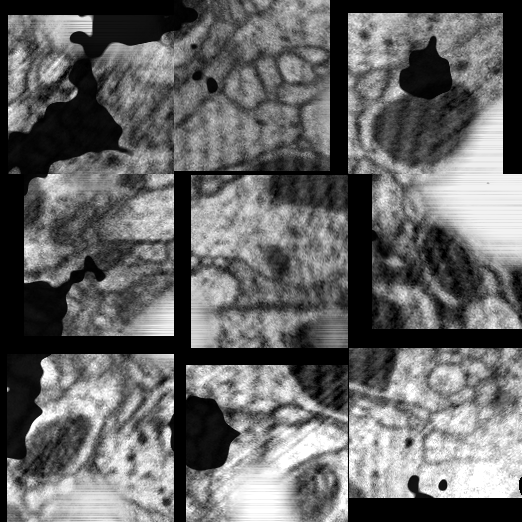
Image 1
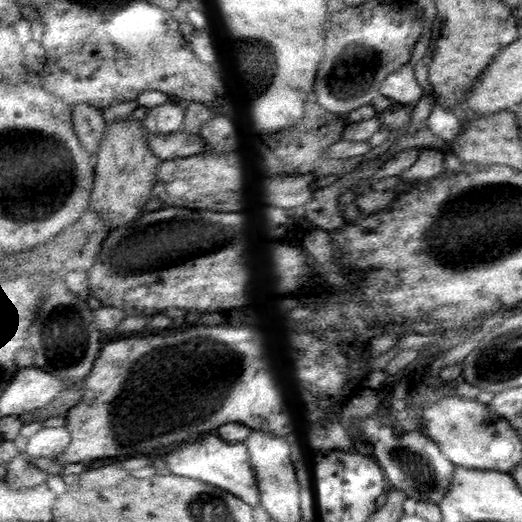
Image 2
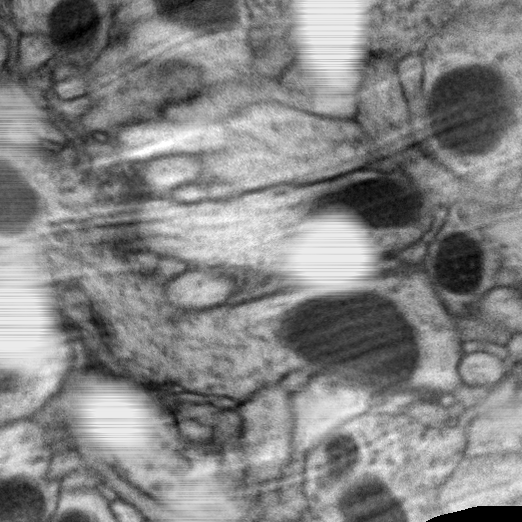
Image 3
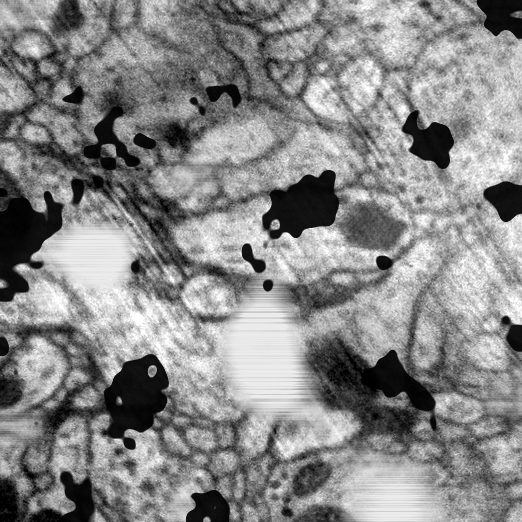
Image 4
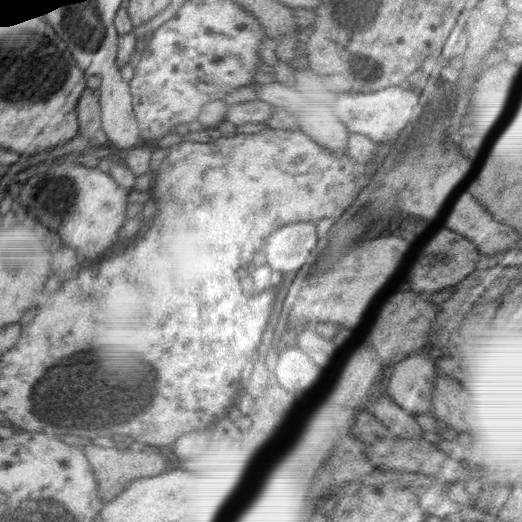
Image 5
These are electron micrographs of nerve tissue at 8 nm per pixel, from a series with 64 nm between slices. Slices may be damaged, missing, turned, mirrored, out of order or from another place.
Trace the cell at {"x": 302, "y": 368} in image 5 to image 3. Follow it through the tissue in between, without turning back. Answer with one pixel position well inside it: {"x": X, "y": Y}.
{"x": 163, "y": 174}

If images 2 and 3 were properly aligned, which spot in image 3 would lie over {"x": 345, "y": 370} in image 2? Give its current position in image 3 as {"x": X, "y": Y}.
{"x": 113, "y": 324}

